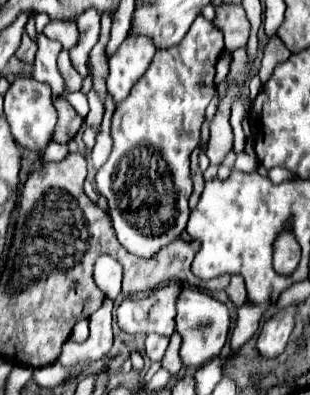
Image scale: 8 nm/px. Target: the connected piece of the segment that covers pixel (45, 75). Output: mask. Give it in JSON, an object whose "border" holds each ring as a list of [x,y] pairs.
{"border":[[[37,34],[37,54],[35,54],[35,64],[33,64],[33,78],[49,84],[53,90],[53,96],[65,96],[63,80],[57,68],[57,56],[61,52],[61,44],[55,40],[49,40],[45,34]]]}

